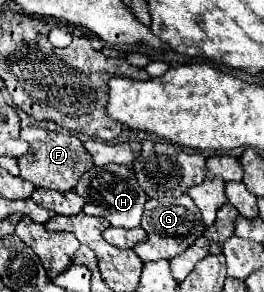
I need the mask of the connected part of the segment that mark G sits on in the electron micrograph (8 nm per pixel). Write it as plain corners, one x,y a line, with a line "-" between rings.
182,194
178,198
150,198
144,204
144,216
142,216
142,228
148,234
148,240
134,246
134,252
144,260
172,260
174,256
182,254
196,238
204,234
204,224
198,206
194,206
192,198
188,194

